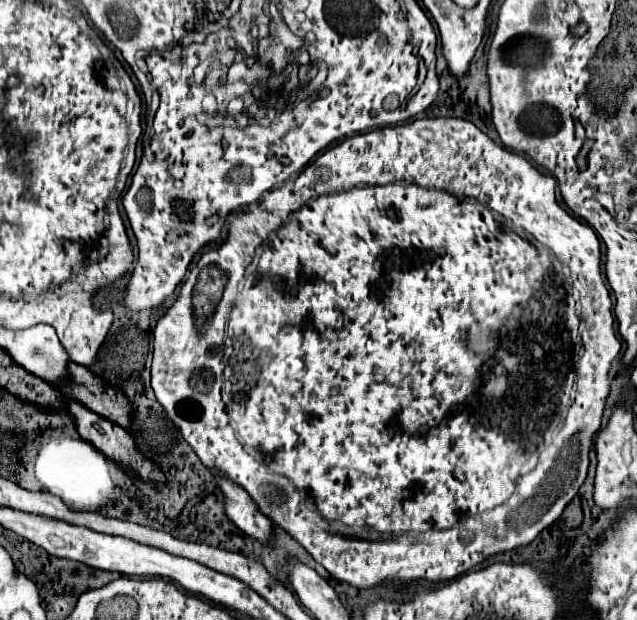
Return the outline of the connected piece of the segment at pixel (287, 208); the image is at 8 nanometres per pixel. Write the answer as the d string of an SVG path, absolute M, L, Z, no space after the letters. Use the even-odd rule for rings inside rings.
M419 118L343 140L323 152L295 180L265 192L259 204L247 210L235 210L229 216L229 238L201 254L183 282L175 304L165 310L153 330L155 350L151 388L159 404L209 470L217 470L221 476L245 488L263 516L289 532L333 578L355 588L373 588L387 580L395 584L409 584L415 580L437 584L467 572L493 554L527 546L541 530L561 516L587 476L589 450L595 432L601 428L605 398L609 394L607 374L621 350L621 342L613 330L613 304L601 276L601 242L589 224L581 222L559 204L555 188L557 182L553 176L541 174L529 160L501 148L475 124L463 118ZM525 238L537 238L551 248L553 258L557 258L561 266L549 262L547 268L541 252ZM205 266L219 266L227 276L227 286L209 326L203 330L203 336L197 338L191 336L191 326L195 326L191 290L199 270ZM281 324L285 324L285 334L297 334L301 340L281 340L285 338L285 334L281 334ZM497 368L507 376L509 390L503 398L489 398L483 390L491 370Z

